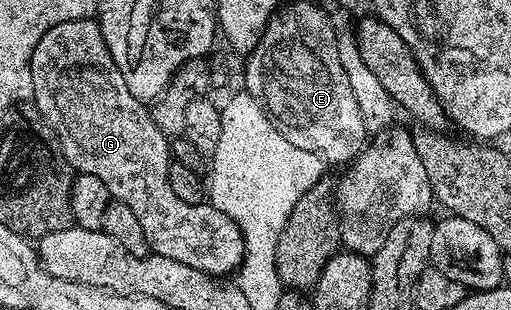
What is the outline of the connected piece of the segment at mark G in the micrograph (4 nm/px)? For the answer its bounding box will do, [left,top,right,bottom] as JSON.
[32,19,244,275]

